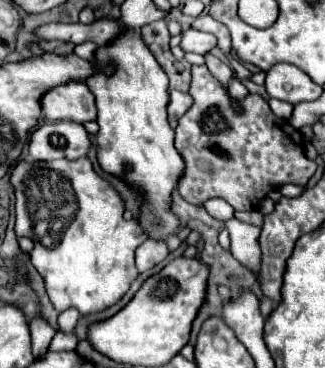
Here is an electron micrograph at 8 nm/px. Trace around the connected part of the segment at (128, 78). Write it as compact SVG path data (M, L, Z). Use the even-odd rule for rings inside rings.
M127 25L125 29L129 29L125 37L117 37L113 45L105 45L105 49L95 51L95 73L85 81L95 95L97 105L97 157L103 171L145 191L145 207L139 221L145 225L143 229L149 237L165 239L173 251L181 245L175 237L179 221L167 207L171 191L183 173L183 159L173 145L175 131L167 121L167 73L157 65L157 59L149 53L145 41L141 41L141 33ZM105 67L111 67L111 75L105 73Z

